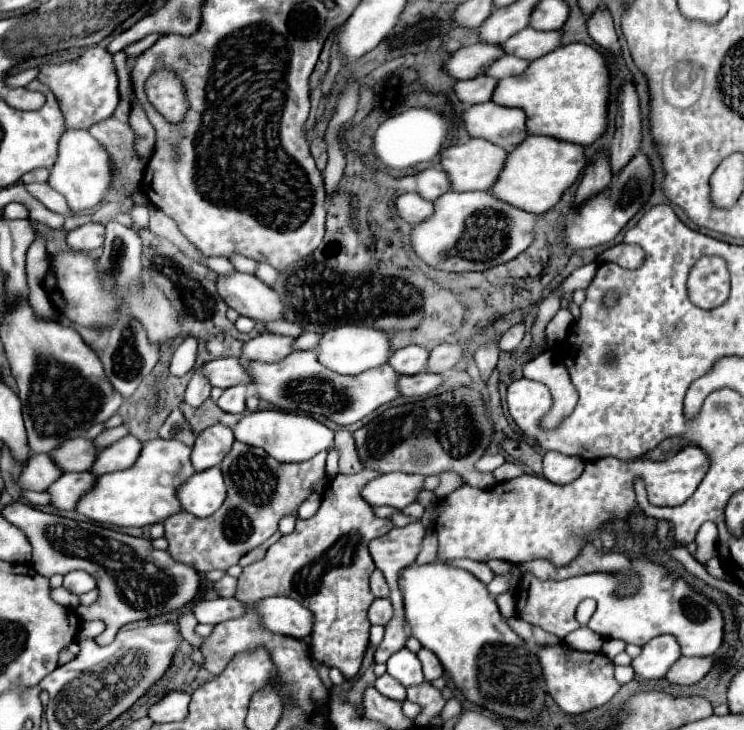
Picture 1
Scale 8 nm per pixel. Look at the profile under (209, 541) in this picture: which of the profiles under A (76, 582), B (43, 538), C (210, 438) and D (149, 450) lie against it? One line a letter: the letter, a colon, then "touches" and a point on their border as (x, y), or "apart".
A: apart
B: touches (184, 562)
C: touches (227, 452)
D: touches (170, 515)

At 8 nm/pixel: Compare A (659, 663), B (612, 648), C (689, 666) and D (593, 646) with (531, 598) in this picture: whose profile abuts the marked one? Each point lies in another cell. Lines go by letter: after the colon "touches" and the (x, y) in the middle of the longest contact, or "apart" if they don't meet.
A: touches (665, 634)
B: touches (616, 638)
C: touches (696, 656)
D: touches (594, 631)

